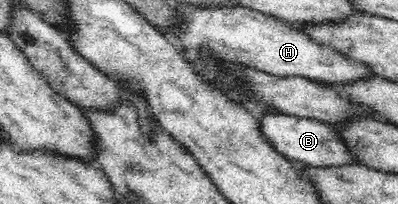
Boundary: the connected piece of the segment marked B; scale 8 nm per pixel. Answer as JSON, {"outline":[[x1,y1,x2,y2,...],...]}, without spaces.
{"outline":[[262,111,259,119,259,133,275,150,291,161,307,163,313,167,329,167,329,165,343,165,343,163,356,163,347,150,345,141,342,141,335,130,326,122,318,119,287,115,285,113]]}

